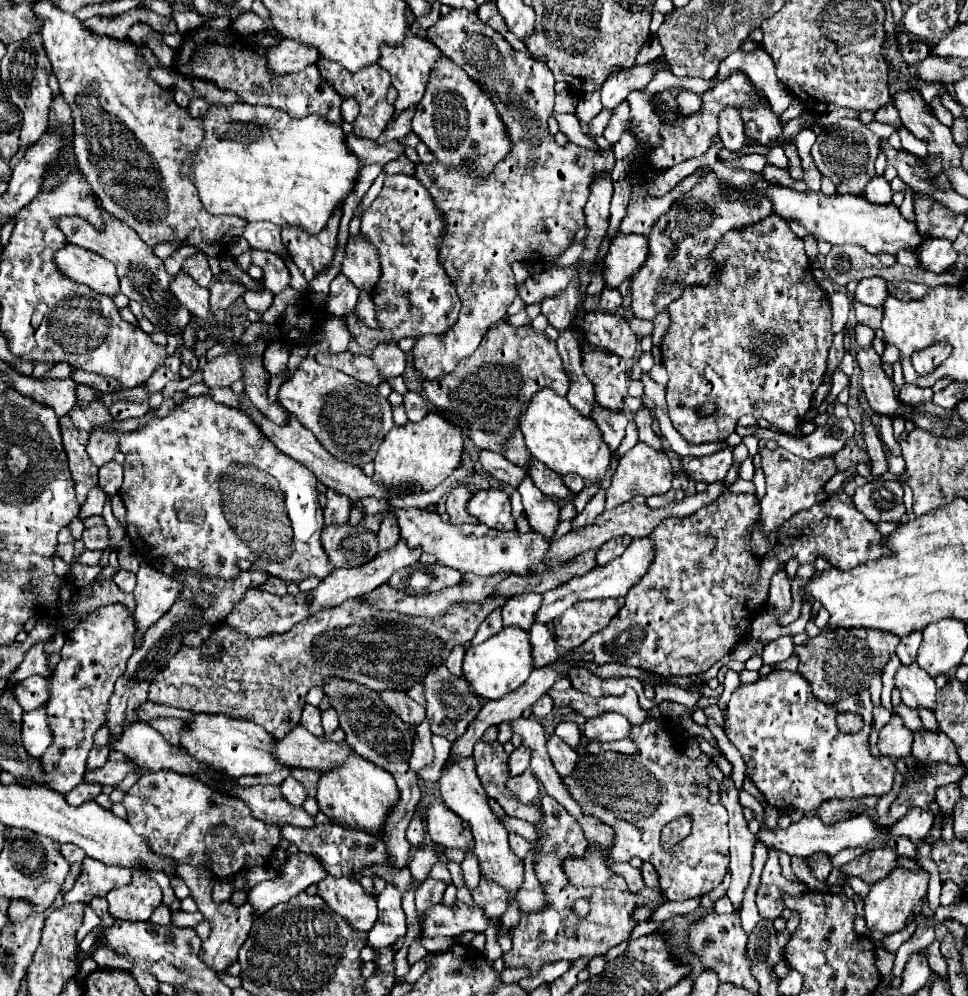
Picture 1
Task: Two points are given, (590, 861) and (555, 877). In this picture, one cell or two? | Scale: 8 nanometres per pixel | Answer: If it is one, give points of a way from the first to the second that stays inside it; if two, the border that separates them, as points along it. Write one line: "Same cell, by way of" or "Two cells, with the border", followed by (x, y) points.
Two cells, with the border (588, 845), (583, 856), (578, 858), (570, 857), (563, 862), (563, 870), (570, 883), (576, 887), (599, 887), (614, 875)

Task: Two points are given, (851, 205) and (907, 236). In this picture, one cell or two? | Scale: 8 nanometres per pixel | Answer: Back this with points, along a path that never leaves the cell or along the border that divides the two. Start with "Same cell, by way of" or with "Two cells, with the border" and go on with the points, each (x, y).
Same cell, by way of (861, 221)

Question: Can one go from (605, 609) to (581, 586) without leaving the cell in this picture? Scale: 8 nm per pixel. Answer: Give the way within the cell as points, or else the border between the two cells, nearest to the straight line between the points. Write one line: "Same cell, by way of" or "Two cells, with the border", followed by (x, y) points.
Two cells, with the border (553, 623), (555, 618), (562, 616), (577, 602), (624, 597)

